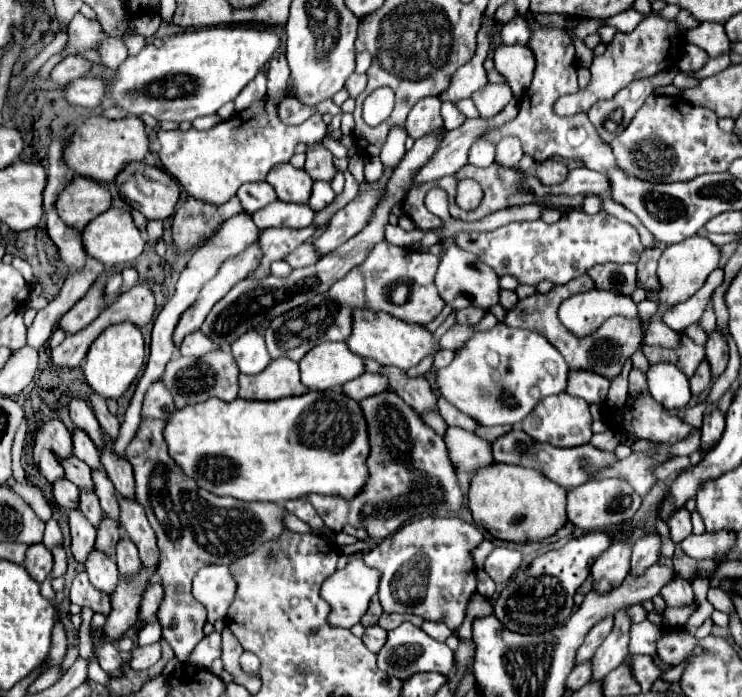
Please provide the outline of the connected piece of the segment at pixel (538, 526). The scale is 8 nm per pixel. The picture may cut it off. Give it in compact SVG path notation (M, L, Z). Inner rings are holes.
M492 464L488 468L482 468L480 472L474 472L470 480L468 490L468 508L474 516L474 522L484 526L492 536L500 540L544 540L550 534L554 534L558 528L566 524L566 490L558 484L552 484L552 480L544 480L540 472L528 470L528 468L516 468L512 464Z

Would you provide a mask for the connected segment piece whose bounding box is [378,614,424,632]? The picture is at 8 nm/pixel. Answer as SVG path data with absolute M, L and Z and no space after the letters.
M382 614L378 626L382 626L386 632L398 628L402 622L412 622L414 626L422 626L424 620L420 620L420 616L412 616L412 614Z

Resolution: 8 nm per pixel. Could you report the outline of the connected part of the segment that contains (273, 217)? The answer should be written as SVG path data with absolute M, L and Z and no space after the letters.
M280 200L252 214L252 220L260 230L272 228L272 226L284 226L284 228L298 230L298 228L310 226L312 218L314 218L314 210L308 208L308 204L292 204L292 202L280 202Z

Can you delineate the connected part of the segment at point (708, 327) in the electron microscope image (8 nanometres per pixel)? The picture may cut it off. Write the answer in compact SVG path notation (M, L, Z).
M708 304L708 308L704 310L702 318L698 320L698 324L704 328L706 334L714 332L714 328L716 328L716 316L714 316L714 310L712 310L712 304Z

